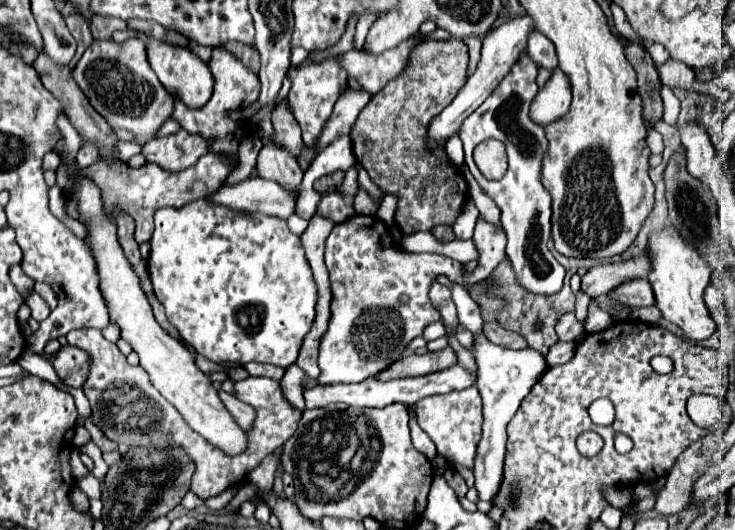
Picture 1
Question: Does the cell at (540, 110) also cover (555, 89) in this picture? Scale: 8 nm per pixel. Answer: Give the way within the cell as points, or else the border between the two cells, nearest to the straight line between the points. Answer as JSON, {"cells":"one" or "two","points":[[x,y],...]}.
{"cells":"one","points":[[548,100]]}

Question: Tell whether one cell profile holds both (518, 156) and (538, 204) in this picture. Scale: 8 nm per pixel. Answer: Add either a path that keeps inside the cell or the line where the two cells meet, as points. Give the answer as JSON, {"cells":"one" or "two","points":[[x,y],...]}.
{"cells":"one","points":[[530,181]]}

